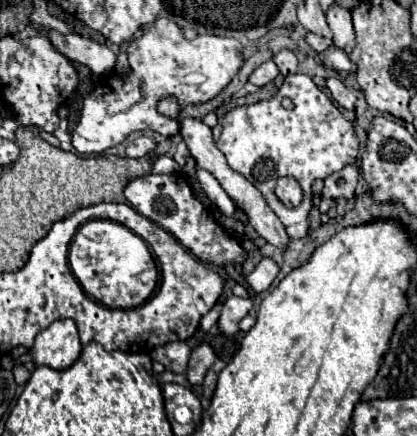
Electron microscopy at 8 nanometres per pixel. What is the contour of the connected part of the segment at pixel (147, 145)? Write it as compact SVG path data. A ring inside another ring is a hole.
M138 137L134 139L128 147L126 147L126 157L144 157L146 153L150 153L156 147L156 141L152 137Z

